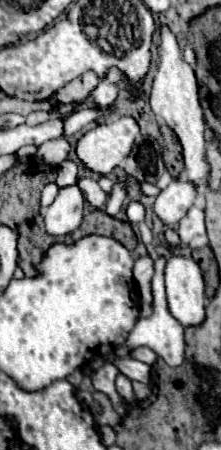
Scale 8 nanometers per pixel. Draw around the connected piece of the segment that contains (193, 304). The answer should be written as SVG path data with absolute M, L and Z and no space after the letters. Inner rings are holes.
M172 256L166 262L166 298L170 314L184 328L204 322L204 278L192 258Z

